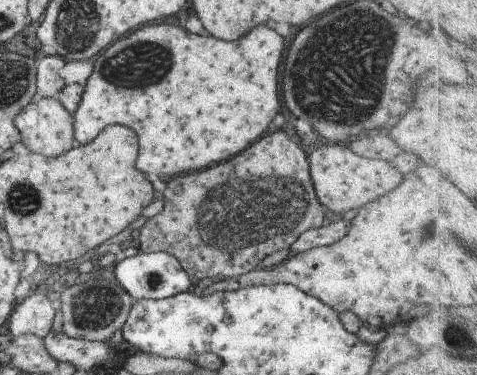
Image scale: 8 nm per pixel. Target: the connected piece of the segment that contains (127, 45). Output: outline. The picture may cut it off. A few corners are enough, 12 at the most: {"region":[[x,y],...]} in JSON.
{"region":[[145,25],[93,57],[75,141],[131,127],[137,169],[237,155],[283,103],[281,41]]}

